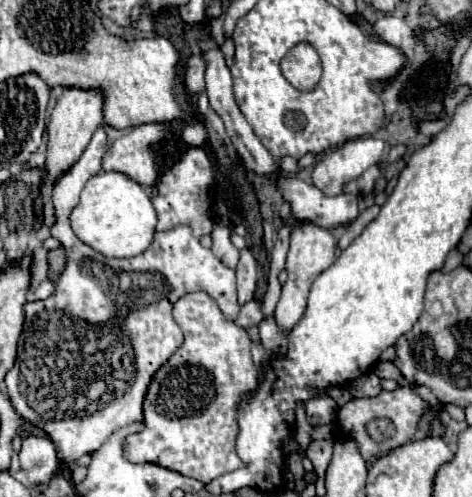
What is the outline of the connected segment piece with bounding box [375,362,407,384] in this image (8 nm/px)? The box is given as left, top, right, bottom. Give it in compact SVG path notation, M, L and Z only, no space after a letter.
M379 362L379 364L375 366L375 374L377 374L379 378L395 378L399 384L407 384L405 378L401 378L401 372L397 370L397 366L395 366L393 362Z

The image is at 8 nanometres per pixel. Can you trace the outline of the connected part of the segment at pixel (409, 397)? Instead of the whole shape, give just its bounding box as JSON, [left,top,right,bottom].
[337,386,445,462]

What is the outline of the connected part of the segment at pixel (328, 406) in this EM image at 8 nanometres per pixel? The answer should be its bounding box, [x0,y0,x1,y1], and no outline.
[305,396,337,426]

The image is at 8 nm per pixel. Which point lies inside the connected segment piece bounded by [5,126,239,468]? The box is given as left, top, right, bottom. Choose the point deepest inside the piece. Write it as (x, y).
(111, 318)

